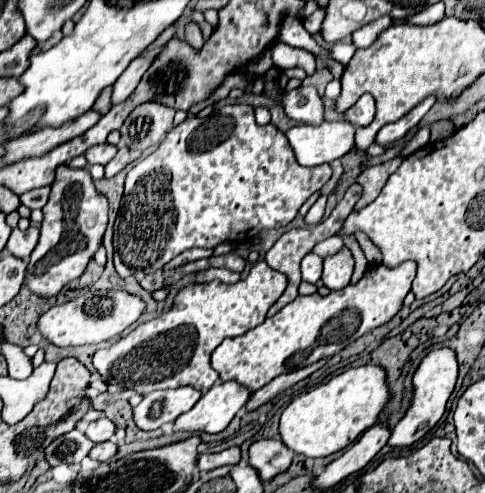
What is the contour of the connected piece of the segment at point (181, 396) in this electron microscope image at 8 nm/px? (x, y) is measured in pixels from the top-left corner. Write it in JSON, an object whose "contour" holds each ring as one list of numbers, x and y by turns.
{"contour":[[192,387,162,389,156,393,148,393,142,403,134,407,134,421,144,431,158,429,164,423,176,421,178,415,190,411,200,399,200,395,202,393]]}

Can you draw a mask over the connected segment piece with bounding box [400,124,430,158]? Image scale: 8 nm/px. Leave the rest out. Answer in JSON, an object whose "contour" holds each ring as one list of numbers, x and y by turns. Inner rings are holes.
{"contour":[[430,124,420,128,412,139,406,143,405,148,402,150,400,155,404,158,408,157,412,153,422,149,430,142]]}

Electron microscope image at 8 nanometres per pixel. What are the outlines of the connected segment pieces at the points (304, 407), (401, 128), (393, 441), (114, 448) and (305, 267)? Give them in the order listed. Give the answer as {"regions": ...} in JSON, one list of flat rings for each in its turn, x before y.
{"regions":[[[380,365,352,367,328,383,318,385,296,399,284,409,280,417,280,437,294,453,304,457,328,457,346,449,358,435,378,423,380,413,388,407,390,385,386,369]],[[428,97,428,101,422,101,418,107,414,107,414,109,412,109,408,115,404,115,402,119,384,125,384,127,378,131,378,135,376,135,376,143,378,143,378,145,390,145,390,143,396,143,396,141,404,139,406,133,418,125,418,121,428,113,428,109,430,109,432,105,434,105,434,99]],[[436,349,432,351,416,369,414,373,414,399,410,409,406,411,406,415,400,419,400,423,394,427,388,445,390,447,410,447,412,443,416,443,418,439,422,439,444,415,446,411,446,403,454,391,458,379,458,363,456,363,456,355,452,349]],[[104,441,100,445,96,445,92,451,90,451,90,457,104,463,104,461,110,461,114,455,118,453,118,445,112,443,112,441]],[[308,253,302,259,302,281,318,283,320,281,320,269,322,269,322,259,314,253]]]}

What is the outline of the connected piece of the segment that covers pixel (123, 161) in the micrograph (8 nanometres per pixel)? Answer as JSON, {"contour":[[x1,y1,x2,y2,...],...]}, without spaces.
{"contour":[[120,147,118,153,116,153,116,157,106,165,106,177,114,177,114,175,118,175,128,163,136,161,138,157,140,157,138,151,130,151,128,147]]}

